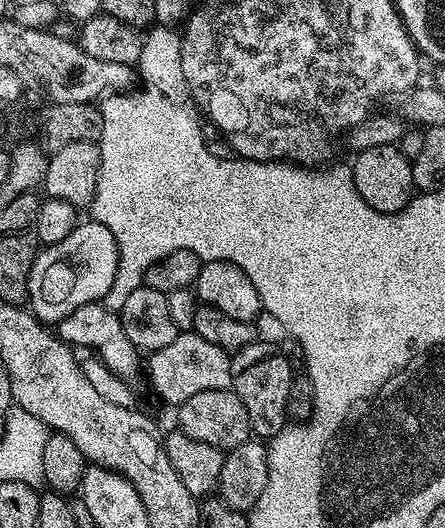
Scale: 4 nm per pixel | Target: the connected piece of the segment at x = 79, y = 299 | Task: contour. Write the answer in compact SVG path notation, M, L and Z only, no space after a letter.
M91 220L77 224L56 244L39 250L27 281L27 302L31 313L41 324L61 324L78 308L101 300L111 288L117 272L115 252L106 227Z

